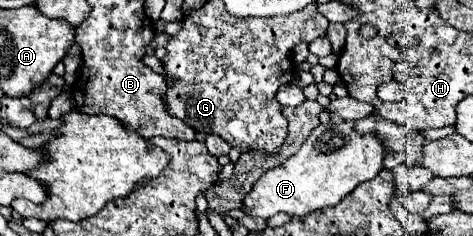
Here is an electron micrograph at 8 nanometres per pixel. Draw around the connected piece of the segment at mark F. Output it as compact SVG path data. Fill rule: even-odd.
M354 122L340 126L320 124L304 140L300 150L282 166L272 168L260 176L254 188L244 198L244 214L270 218L278 212L288 216L306 216L314 210L336 206L346 194L366 180L372 180L382 170L384 146L376 136L360 136L354 132Z

